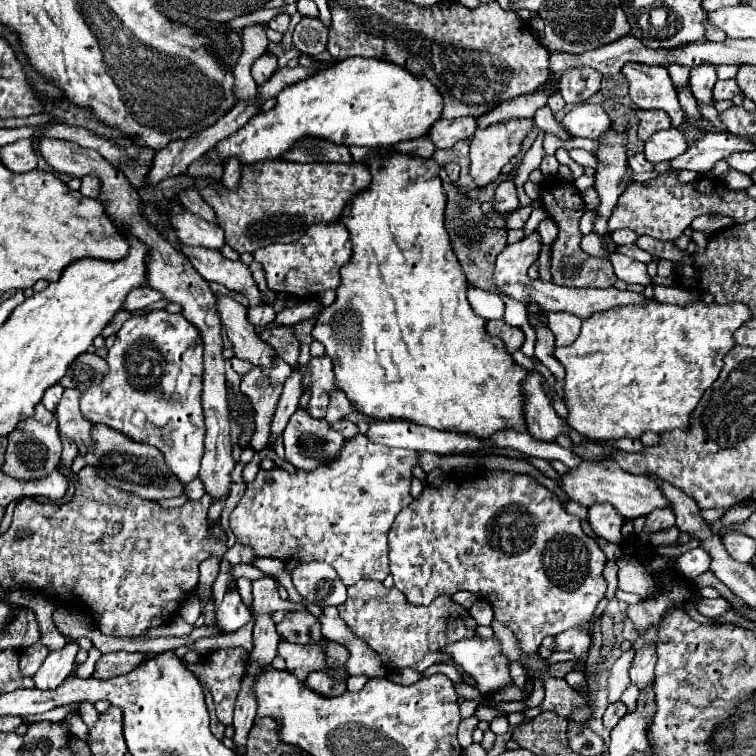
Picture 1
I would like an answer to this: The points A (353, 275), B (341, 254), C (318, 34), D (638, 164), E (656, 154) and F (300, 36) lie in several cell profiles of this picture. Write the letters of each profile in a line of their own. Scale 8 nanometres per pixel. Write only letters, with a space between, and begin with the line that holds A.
A
B
C F
D
E

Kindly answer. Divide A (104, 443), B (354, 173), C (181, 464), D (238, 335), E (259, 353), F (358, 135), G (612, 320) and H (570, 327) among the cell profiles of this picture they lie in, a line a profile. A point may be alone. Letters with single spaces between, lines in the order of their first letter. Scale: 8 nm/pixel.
A
B
C
D E
F
G
H

